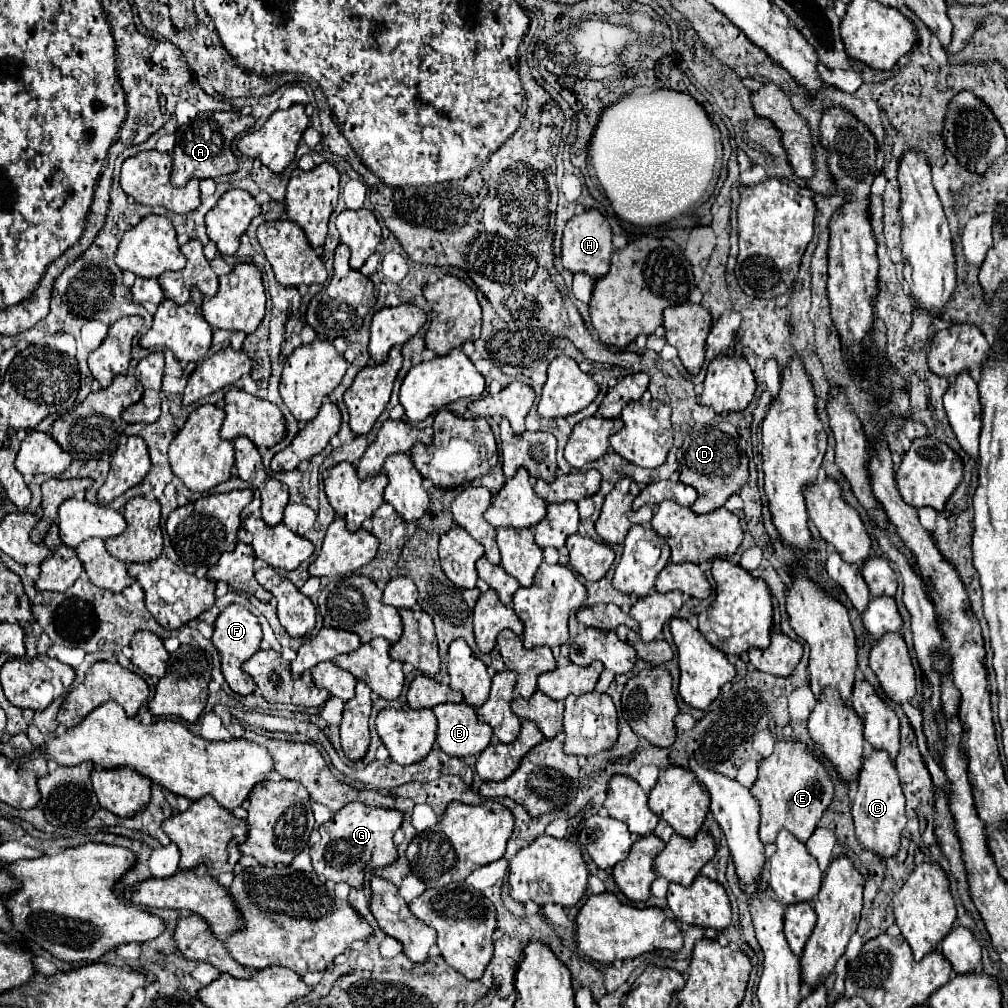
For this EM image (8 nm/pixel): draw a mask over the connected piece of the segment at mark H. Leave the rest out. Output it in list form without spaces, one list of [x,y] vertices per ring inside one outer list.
[[[588,209],[582,215],[574,215],[564,229],[562,237],[562,265],[572,273],[588,273],[594,279],[600,279],[610,269],[610,255],[612,255],[612,231],[610,223],[602,217],[598,209]]]

